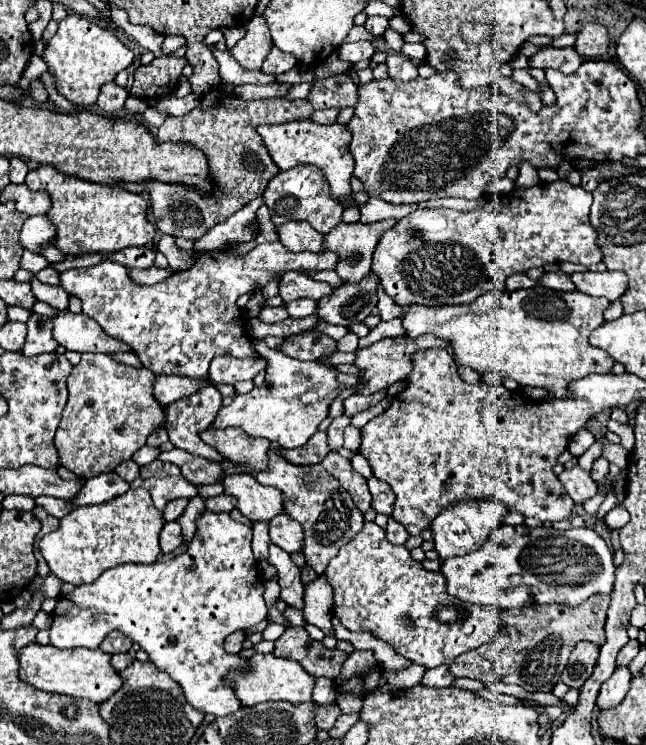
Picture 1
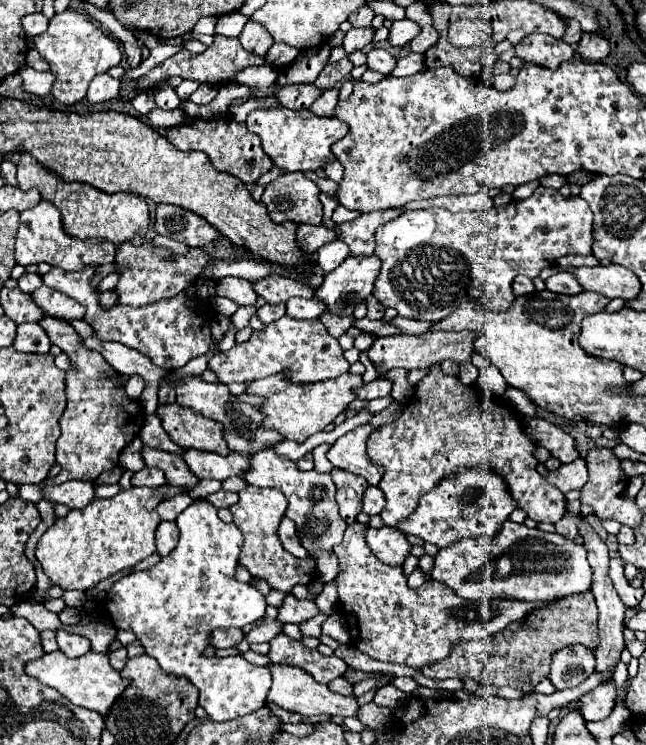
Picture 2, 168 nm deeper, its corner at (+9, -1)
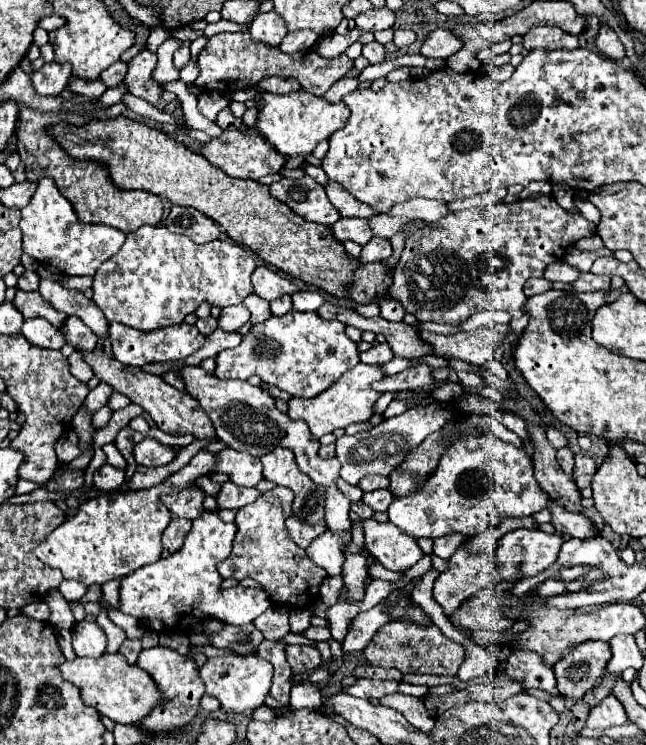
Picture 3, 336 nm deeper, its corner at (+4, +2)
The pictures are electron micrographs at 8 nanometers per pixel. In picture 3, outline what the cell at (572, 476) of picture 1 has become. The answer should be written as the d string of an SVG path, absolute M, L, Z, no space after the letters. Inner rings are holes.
M578 452L576 454L576 468L574 468L574 478L582 476L582 474L594 474L596 472L596 462L584 454L584 452Z

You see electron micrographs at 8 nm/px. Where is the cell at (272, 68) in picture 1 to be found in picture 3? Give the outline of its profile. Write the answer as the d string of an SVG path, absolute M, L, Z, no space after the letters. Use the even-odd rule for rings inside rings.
M312 30L288 32L286 38L280 44L280 50L288 52L288 54L294 54L294 52L300 52L300 50L310 50L316 42L318 42L318 34L314 34Z

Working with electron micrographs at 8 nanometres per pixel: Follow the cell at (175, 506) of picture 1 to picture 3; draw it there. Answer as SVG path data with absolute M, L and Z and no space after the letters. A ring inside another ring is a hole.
M190 484L180 492L172 492L172 494L162 496L162 502L170 508L170 512L174 516L184 516L184 518L194 520L204 512L204 508L202 508L204 490L198 488L196 484Z

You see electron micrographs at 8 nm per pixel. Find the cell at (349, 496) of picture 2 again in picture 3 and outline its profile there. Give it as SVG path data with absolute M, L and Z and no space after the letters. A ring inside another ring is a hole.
M364 476L358 484L364 492L370 492L370 490L380 490L380 488L388 488L390 486L390 478L388 476Z

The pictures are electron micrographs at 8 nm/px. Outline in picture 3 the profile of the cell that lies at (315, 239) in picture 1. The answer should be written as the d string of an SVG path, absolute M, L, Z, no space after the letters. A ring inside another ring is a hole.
M340 218L334 226L334 236L336 240L352 240L360 246L368 244L372 240L372 228L370 228L370 220L366 218Z

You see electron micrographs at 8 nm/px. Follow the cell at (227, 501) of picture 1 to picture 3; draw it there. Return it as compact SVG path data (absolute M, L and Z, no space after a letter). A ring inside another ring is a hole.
M226 482L226 484L222 484L222 490L216 500L218 500L218 508L240 510L246 504L252 504L258 496L260 496L260 492L256 488L240 488L234 482Z

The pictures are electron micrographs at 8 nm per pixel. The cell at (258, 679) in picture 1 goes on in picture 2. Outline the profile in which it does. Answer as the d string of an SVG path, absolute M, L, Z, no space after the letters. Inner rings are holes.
M271 663L271 665L267 665L267 669L273 675L273 685L267 695L269 703L273 703L281 709L287 709L287 711L307 715L307 717L309 715L323 715L323 713L325 715L341 715L341 717L355 717L357 715L359 705L357 705L355 697L343 697L343 695L329 691L327 685L317 683L311 675L307 675L307 671L293 667L293 665L279 665L279 663Z

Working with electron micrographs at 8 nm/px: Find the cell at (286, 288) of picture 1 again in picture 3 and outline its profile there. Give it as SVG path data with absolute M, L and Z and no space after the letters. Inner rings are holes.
M258 266L252 274L252 284L254 284L254 294L258 294L260 298L272 302L284 294L294 294L298 292L298 288L284 276L278 276L278 272L266 268L266 266Z

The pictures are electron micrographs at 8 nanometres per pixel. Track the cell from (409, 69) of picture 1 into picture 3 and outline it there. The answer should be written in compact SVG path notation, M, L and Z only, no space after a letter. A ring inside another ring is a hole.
M370 42L370 44L366 44L366 46L362 48L362 56L368 58L372 64L382 62L382 60L384 60L384 54L386 54L386 50L384 50L384 46L378 44L378 42Z

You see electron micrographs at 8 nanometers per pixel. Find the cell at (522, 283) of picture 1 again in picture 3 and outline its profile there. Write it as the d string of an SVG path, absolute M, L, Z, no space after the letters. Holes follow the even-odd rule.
M532 278L532 280L528 280L528 284L524 286L524 292L526 292L526 296L530 298L530 296L542 294L542 292L546 292L546 290L550 290L550 288L552 288L552 282L548 282L546 278Z

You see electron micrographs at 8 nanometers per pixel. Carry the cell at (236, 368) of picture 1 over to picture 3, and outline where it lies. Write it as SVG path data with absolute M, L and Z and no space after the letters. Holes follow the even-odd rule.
M290 310L284 316L272 316L262 324L254 324L242 342L216 356L216 378L260 376L262 382L286 390L292 396L314 398L330 388L346 370L360 362L356 344L344 334L344 324L324 320L316 312Z

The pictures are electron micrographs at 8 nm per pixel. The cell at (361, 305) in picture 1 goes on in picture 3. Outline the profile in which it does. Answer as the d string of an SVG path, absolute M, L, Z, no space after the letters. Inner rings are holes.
M372 238L368 242L368 246L362 248L362 254L360 254L360 262L376 262L376 260L386 260L392 256L392 244L390 240L386 238Z

